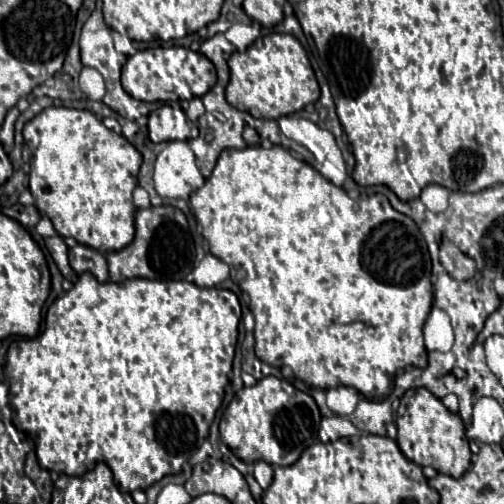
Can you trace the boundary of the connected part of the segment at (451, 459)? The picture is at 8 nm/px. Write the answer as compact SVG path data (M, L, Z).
M409 389L401 397L401 405L395 413L395 425L399 433L397 445L409 461L421 467L431 465L439 473L445 473L455 479L459 479L471 467L471 451L461 417L457 413L451 413L427 389Z

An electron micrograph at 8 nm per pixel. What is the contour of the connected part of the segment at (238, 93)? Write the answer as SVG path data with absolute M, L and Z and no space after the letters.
M271 33L259 37L245 51L237 51L229 59L231 79L227 85L227 101L253 117L263 119L279 119L283 115L291 115L301 111L305 105L315 103L321 95L315 73L307 59L303 45L293 35Z

